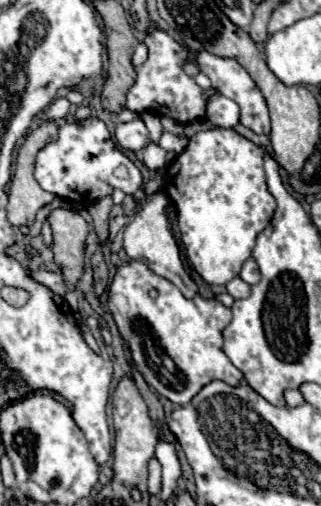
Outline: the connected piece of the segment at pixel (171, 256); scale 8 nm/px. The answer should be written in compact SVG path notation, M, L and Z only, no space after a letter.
M158 191L154 195L150 195L142 205L140 209L132 215L130 223L126 225L124 229L124 251L130 259L136 259L136 261L142 261L146 263L156 275L172 281L188 299L196 295L198 287L194 283L194 279L188 275L188 271L184 269L184 263L180 259L180 251L178 251L178 245L174 241L174 235L170 233L170 227L168 227L168 217L166 217L166 207L168 207L168 197L164 191Z

